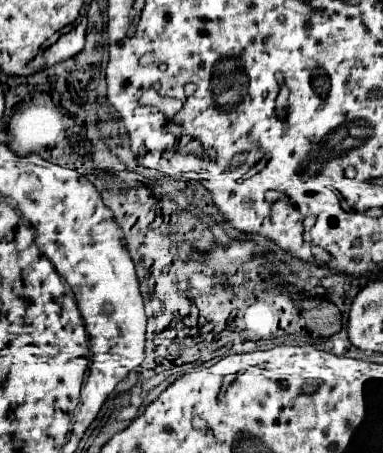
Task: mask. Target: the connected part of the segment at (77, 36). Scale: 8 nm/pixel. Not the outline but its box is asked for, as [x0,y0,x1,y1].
[43,18,87,67]

